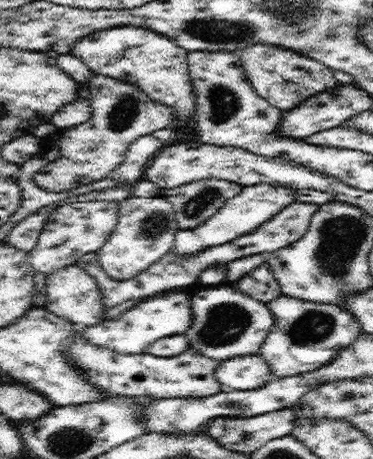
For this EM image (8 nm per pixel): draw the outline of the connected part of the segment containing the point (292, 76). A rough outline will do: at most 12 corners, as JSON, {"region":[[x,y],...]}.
{"region":[[281,45],[240,55],[258,93],[286,113],[337,90],[337,71]]}

